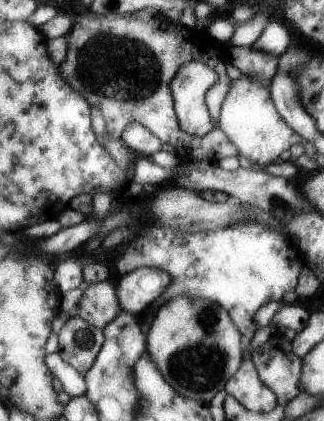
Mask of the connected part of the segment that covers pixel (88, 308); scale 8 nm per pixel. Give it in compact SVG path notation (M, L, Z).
M106 280L88 288L77 316L96 328L105 330L123 311L117 286L114 287L111 281Z

